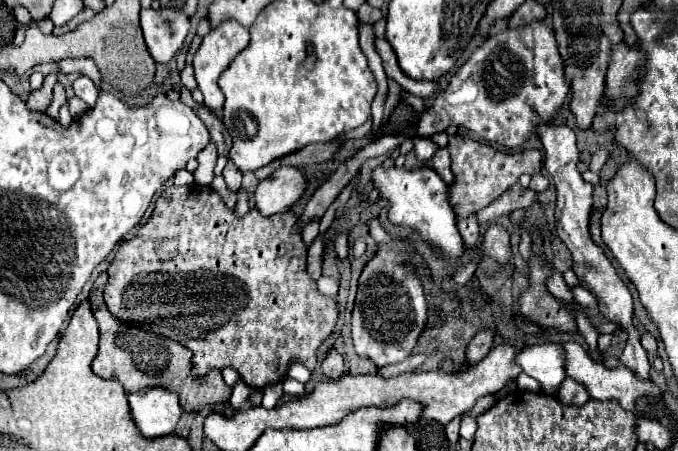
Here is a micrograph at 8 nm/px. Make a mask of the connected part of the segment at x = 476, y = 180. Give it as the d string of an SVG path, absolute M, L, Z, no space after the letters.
M450 136L448 150L452 156L452 172L456 176L454 186L450 186L450 200L458 214L458 218L468 216L470 212L478 212L492 204L504 190L508 190L512 184L518 182L522 174L538 174L542 156L538 150L524 150L516 154L504 154L498 150L492 150L488 144L476 142L468 136Z

